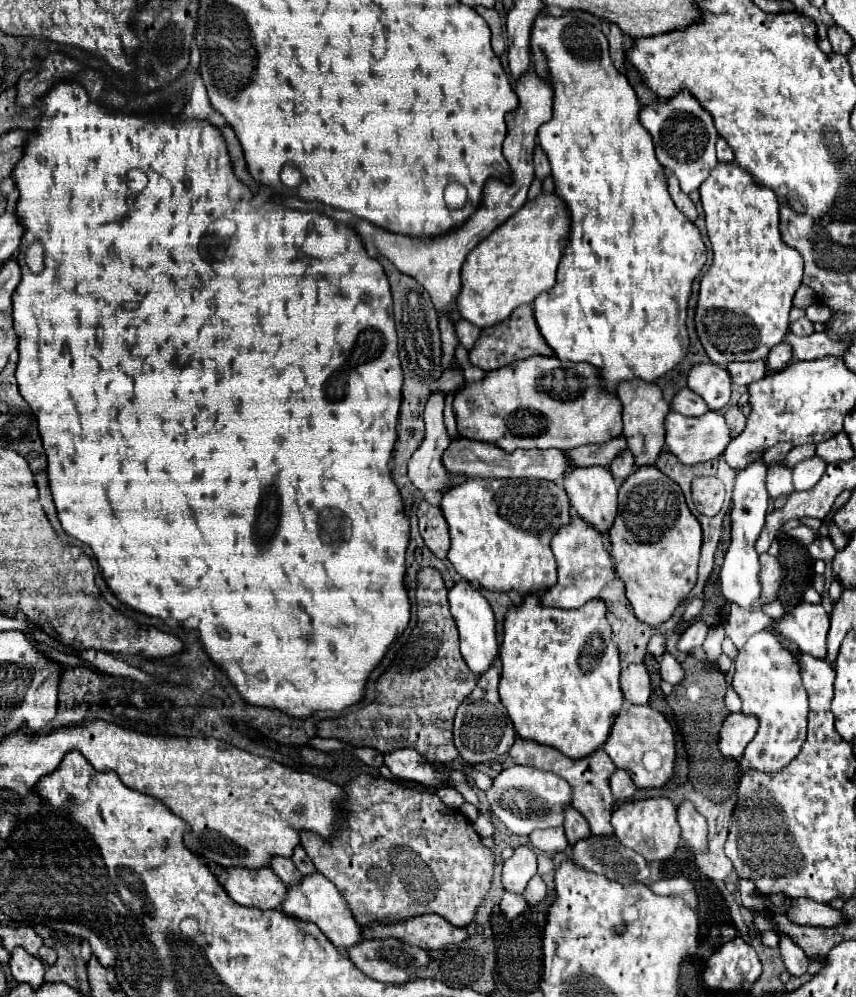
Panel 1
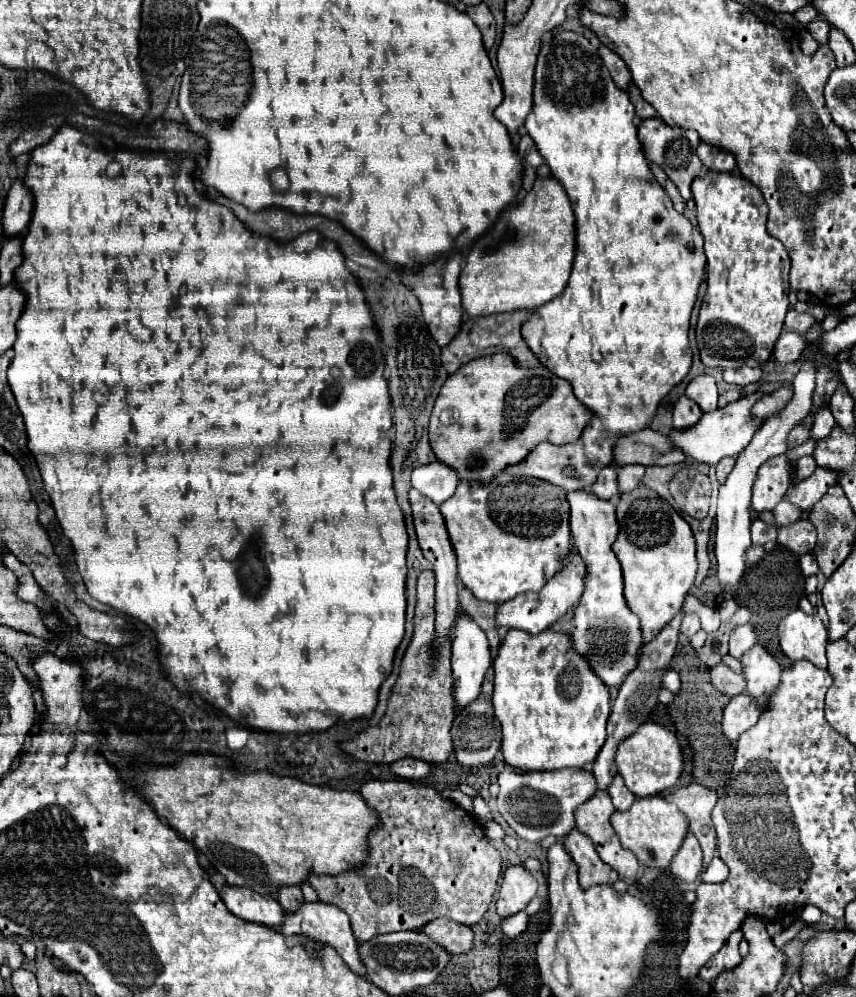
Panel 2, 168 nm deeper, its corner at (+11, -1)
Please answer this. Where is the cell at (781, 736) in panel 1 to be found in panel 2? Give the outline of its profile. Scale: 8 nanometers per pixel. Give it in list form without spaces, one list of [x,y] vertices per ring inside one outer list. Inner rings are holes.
[[[755,646],[747,654],[743,654],[741,662],[745,666],[743,676],[747,680],[747,694],[757,696],[761,704],[765,704],[767,696],[763,696],[763,692],[769,694],[777,688],[781,678],[781,666],[763,646]]]

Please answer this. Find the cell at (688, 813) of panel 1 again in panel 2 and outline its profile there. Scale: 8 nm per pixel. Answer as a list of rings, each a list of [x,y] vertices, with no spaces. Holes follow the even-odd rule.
[[[689,832],[683,846],[671,860],[673,876],[683,882],[695,882],[701,874],[701,858],[703,858],[701,846],[699,846],[697,838],[693,838],[693,834]]]

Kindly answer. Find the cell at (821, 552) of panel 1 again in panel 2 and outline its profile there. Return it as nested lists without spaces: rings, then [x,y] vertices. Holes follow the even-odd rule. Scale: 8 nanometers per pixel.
[[[813,554],[801,556],[801,570],[803,570],[803,576],[805,576],[805,578],[809,578],[809,576],[813,576],[813,574],[819,572],[819,566],[817,566]]]

